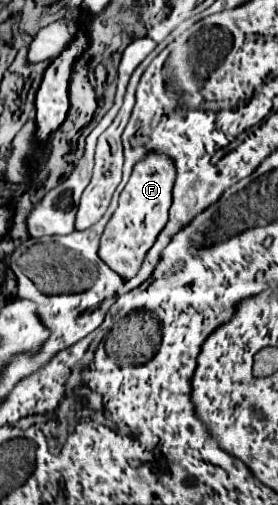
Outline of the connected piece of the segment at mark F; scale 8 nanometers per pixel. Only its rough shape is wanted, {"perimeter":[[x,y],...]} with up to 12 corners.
{"perimeter":[[147,152],[99,256],[125,280],[169,220],[175,162]]}

